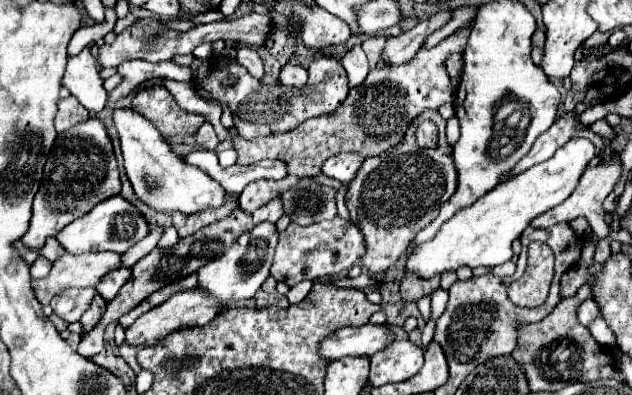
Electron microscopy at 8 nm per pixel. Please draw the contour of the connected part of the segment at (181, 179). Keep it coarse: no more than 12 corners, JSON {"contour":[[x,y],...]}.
{"contour":[[113,109],[135,197],[193,215],[225,189],[185,163],[155,125]]}

